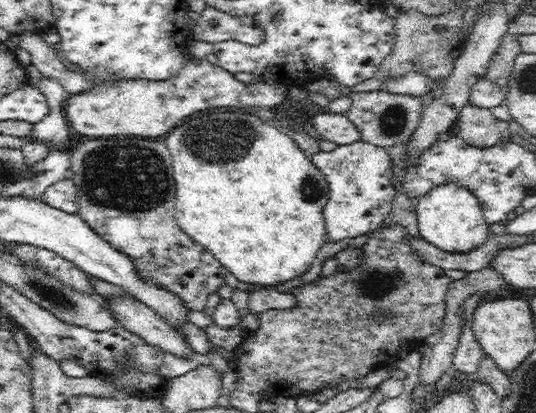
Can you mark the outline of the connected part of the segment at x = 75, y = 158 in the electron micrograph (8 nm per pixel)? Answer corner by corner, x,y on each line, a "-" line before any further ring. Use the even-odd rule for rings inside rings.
122,134
121,137
111,137
111,139
93,139
93,141
87,141
87,143
79,145
79,147
73,151
70,155
70,168
74,171
72,180
75,182
77,188
77,213
89,224
89,227
92,227
93,231
96,231
107,243
117,248
117,251
125,253
133,259
133,264
135,264
135,268
138,269
140,279
161,286
161,288
165,288
165,290
179,296
179,298
183,300
183,304
187,306
187,309
203,311
208,297
212,293
217,292
221,286
225,285
225,277
228,271
206,247
203,247
192,237
189,237
177,223
176,215
174,214
175,177
173,177
173,161
171,161
171,153
169,153
167,145
165,145
163,141
153,141
153,139
135,137
135,135
131,134
128,134
127,137

